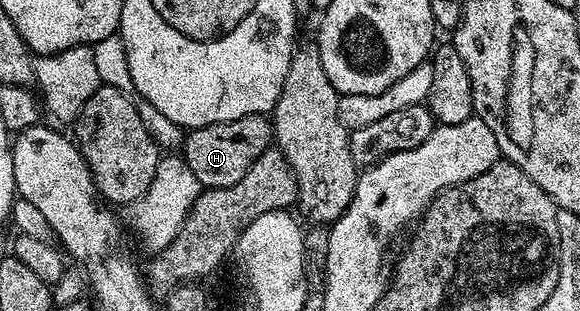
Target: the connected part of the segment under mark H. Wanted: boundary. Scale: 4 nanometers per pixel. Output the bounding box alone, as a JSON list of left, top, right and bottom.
[181,115,273,188]

